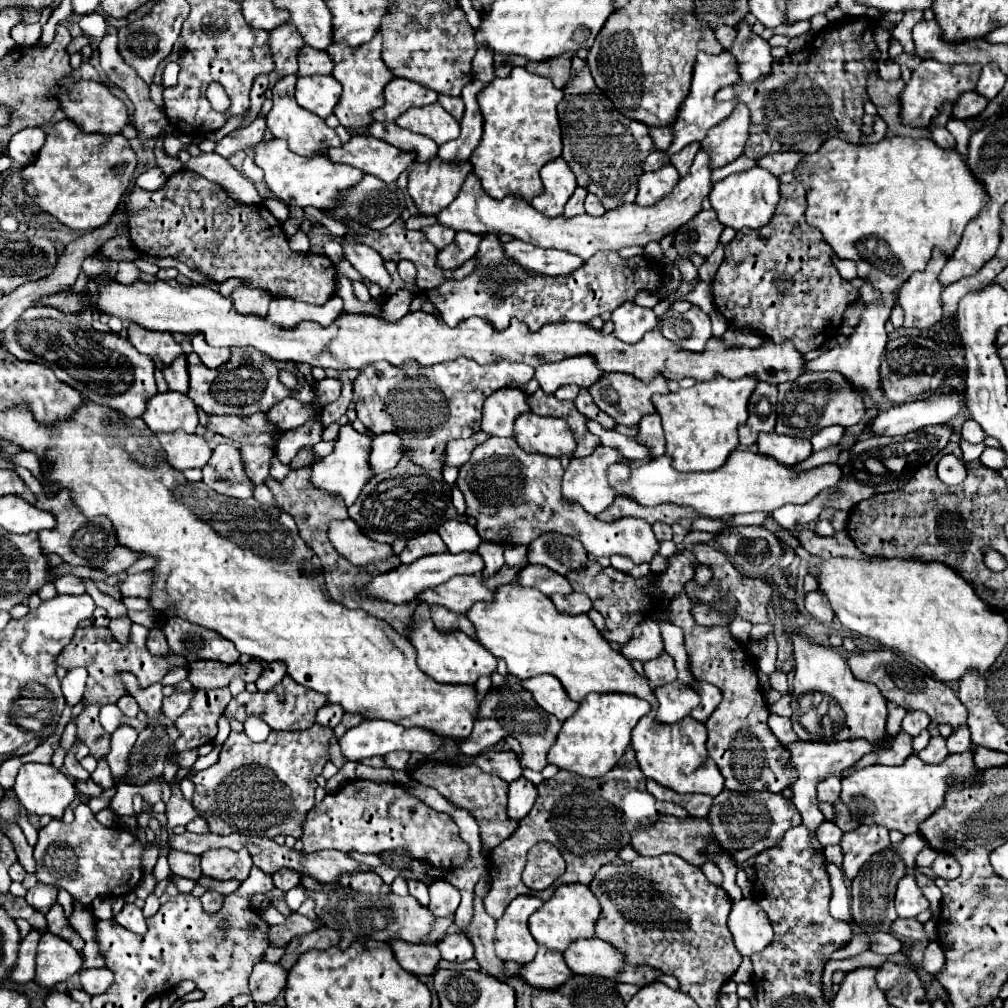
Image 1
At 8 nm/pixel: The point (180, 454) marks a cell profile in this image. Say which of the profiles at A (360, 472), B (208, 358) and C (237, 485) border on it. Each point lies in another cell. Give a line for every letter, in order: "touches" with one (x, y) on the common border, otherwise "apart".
A: apart
B: apart
C: touches (209, 459)

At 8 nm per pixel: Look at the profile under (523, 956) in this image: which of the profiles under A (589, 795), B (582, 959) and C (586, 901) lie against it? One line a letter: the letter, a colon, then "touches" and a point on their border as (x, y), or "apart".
A: touches (506, 908)
B: apart
C: touches (528, 925)

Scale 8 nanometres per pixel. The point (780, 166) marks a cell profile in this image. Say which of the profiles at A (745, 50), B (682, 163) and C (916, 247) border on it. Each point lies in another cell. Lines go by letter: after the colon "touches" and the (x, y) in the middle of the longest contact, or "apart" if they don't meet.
A: apart
B: apart
C: touches (799, 162)

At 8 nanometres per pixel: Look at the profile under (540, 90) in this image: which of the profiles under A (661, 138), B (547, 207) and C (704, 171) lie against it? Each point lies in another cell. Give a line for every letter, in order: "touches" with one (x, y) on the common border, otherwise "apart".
A: apart
B: touches (541, 179)
C: touches (496, 198)

